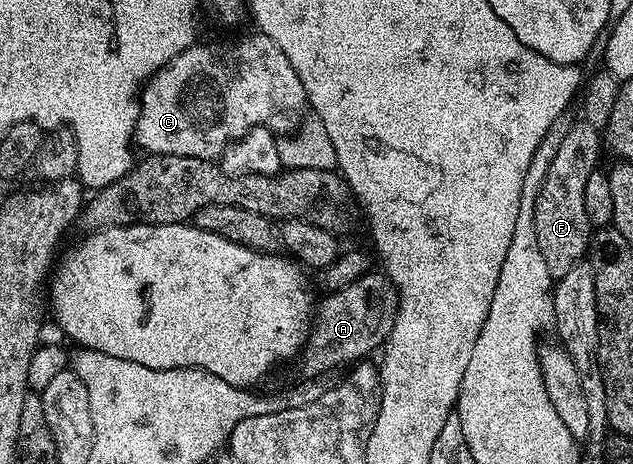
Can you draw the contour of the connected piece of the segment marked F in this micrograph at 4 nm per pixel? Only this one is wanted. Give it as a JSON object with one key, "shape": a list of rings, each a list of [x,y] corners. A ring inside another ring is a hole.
{"shape":[[[580,119],[569,127],[566,139],[559,145],[542,189],[538,193],[534,207],[534,231],[538,235],[538,251],[546,259],[546,267],[553,279],[566,275],[570,267],[585,260],[590,249],[594,227],[586,219],[586,207],[582,204],[582,194],[586,179],[597,172],[596,160],[602,153],[602,133],[587,121]]]}

